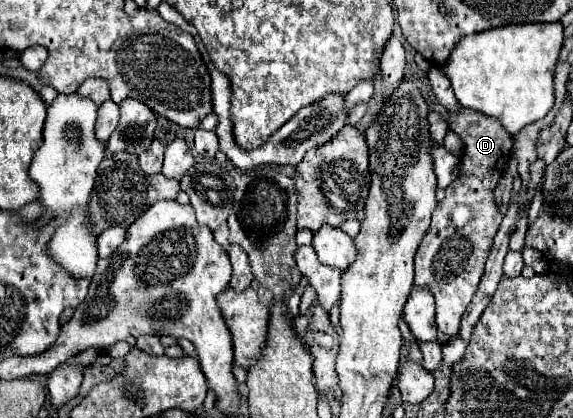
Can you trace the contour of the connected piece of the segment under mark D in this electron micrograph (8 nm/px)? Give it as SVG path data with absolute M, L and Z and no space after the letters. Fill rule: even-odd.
M462 109L460 113L450 113L448 123L464 141L460 175L446 187L446 197L438 203L432 215L432 225L414 259L414 285L428 289L436 301L436 341L440 345L458 335L462 315L478 289L492 239L500 227L502 215L494 203L492 191L504 173L512 141L498 119L486 117L480 111Z

